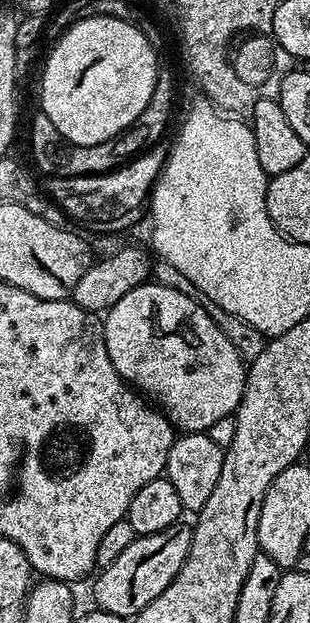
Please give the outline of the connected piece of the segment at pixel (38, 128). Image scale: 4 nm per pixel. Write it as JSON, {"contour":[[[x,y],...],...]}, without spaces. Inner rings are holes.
{"contour":[[[165,66],[158,67],[155,90],[151,94],[151,102],[143,106],[143,114],[131,122],[131,126],[124,128],[117,136],[113,136],[107,142],[99,142],[95,146],[83,146],[73,144],[51,126],[51,118],[43,114],[37,114],[33,125],[29,128],[29,148],[33,151],[33,160],[41,172],[49,176],[85,176],[84,178],[100,178],[122,164],[141,155],[146,148],[162,143],[161,135],[169,124],[169,115],[173,112],[173,76],[165,69]]]}

